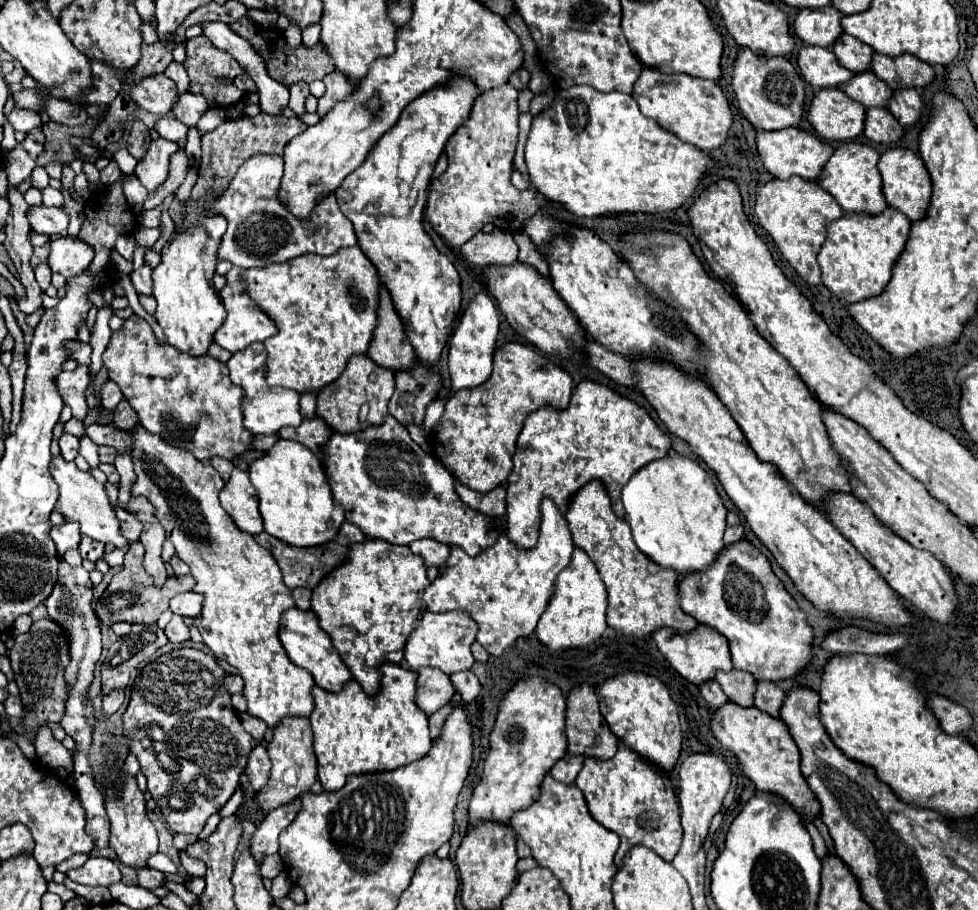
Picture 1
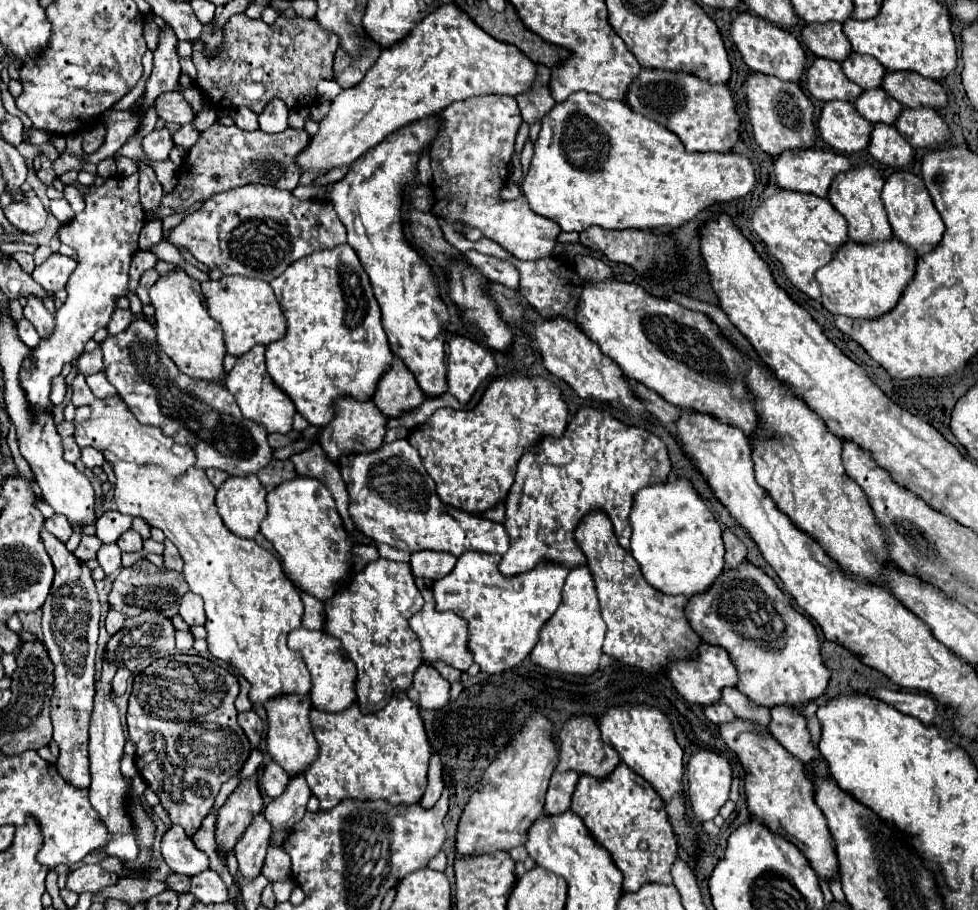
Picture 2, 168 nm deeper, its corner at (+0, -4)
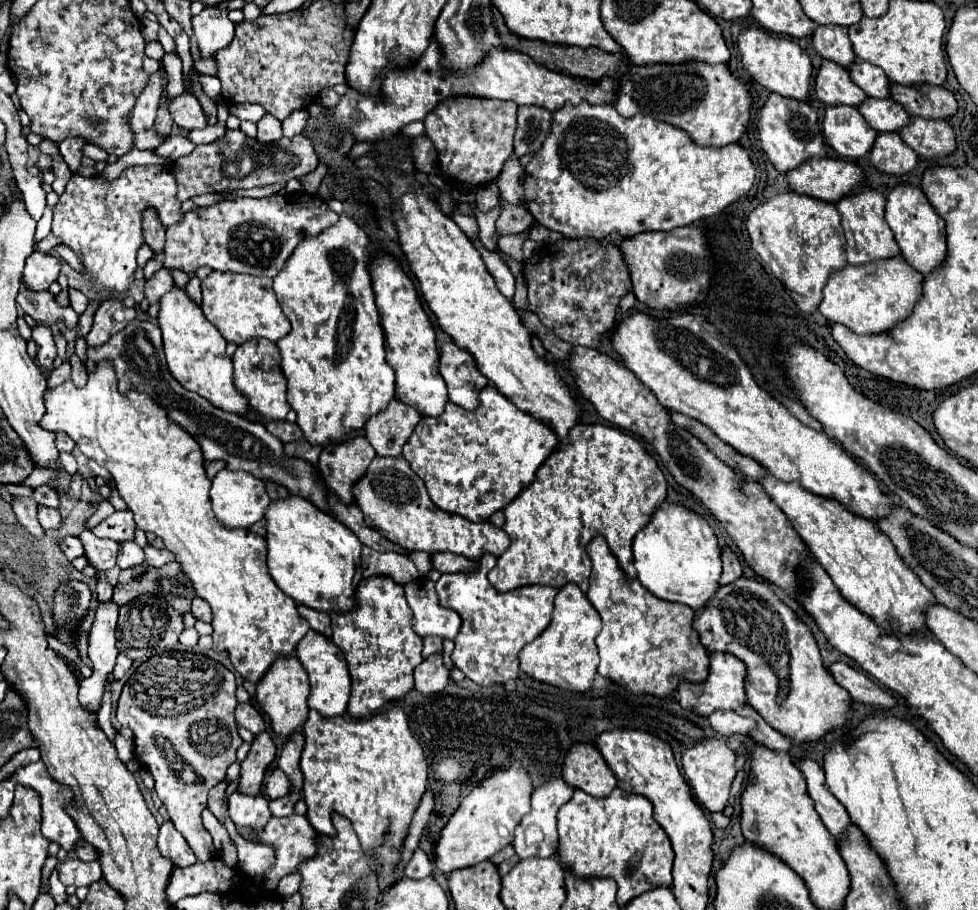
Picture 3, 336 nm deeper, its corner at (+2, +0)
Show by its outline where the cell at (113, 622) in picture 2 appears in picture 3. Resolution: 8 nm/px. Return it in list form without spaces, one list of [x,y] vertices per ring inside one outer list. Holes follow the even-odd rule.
[[[95,570],[95,576],[97,578],[97,600],[109,602],[113,598],[113,586],[108,582],[105,572]]]

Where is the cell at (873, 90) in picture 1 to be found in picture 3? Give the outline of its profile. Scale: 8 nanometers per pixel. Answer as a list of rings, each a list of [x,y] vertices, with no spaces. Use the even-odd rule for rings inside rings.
[[[867,98],[867,102],[863,102],[863,106],[859,106],[857,110],[877,132],[899,132],[911,122],[909,114],[893,98]]]

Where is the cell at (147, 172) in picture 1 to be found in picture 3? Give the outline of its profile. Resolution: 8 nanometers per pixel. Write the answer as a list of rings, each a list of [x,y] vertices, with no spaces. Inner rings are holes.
[[[167,98],[167,102],[163,102],[159,106],[159,112],[157,112],[157,120],[155,120],[155,126],[159,130],[159,134],[163,136],[169,136],[171,134],[171,126],[173,126],[173,118],[169,114],[169,104],[171,104],[171,98]]]

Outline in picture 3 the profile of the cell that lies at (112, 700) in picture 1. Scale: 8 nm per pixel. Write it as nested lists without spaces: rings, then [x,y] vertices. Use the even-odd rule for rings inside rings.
[[[119,654],[119,656],[117,656],[117,664],[115,664],[115,668],[113,668],[113,678],[119,680],[129,668],[131,668],[131,660],[129,660],[127,656]]]

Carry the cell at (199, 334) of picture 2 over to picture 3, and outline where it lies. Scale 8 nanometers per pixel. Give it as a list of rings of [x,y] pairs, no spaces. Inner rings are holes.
[[[177,288],[167,292],[161,298],[159,310],[159,328],[163,332],[163,346],[167,356],[167,368],[171,376],[191,392],[197,392],[209,400],[215,408],[239,414],[249,422],[261,422],[259,414],[249,406],[247,398],[233,384],[233,364],[225,352],[225,340],[219,336],[219,330],[205,320],[201,308],[187,296],[185,290]]]

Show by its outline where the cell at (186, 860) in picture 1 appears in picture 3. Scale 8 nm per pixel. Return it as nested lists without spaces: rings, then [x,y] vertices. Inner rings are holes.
[[[163,822],[159,828],[159,852],[180,868],[197,862],[195,854],[191,854],[191,848],[187,846],[187,840],[175,830],[173,822]]]

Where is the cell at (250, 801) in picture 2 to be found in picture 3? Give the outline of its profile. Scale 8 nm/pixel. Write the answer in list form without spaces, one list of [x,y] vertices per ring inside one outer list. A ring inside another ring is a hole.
[[[269,732],[257,734],[247,758],[241,762],[239,792],[251,794],[251,796],[259,794],[263,776],[273,760],[275,760],[275,744],[271,740],[271,734]]]

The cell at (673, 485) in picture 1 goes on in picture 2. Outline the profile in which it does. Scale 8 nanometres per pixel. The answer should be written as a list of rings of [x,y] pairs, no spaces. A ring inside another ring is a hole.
[[[669,478],[665,482],[647,484],[633,496],[633,508],[629,514],[631,524],[631,554],[639,562],[641,572],[653,588],[663,590],[665,594],[685,594],[687,598],[707,590],[717,576],[723,572],[723,540],[721,540],[721,526],[715,520],[715,514],[707,508],[701,494],[687,478]]]

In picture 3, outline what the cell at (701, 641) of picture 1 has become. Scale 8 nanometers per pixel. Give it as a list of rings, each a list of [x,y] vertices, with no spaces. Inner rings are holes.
[[[711,654],[711,668],[709,668],[709,678],[703,684],[679,684],[677,690],[677,702],[685,708],[691,710],[699,716],[709,716],[715,710],[737,710],[739,706],[747,704],[745,696],[745,676],[747,668],[745,664],[735,658],[733,654]]]

